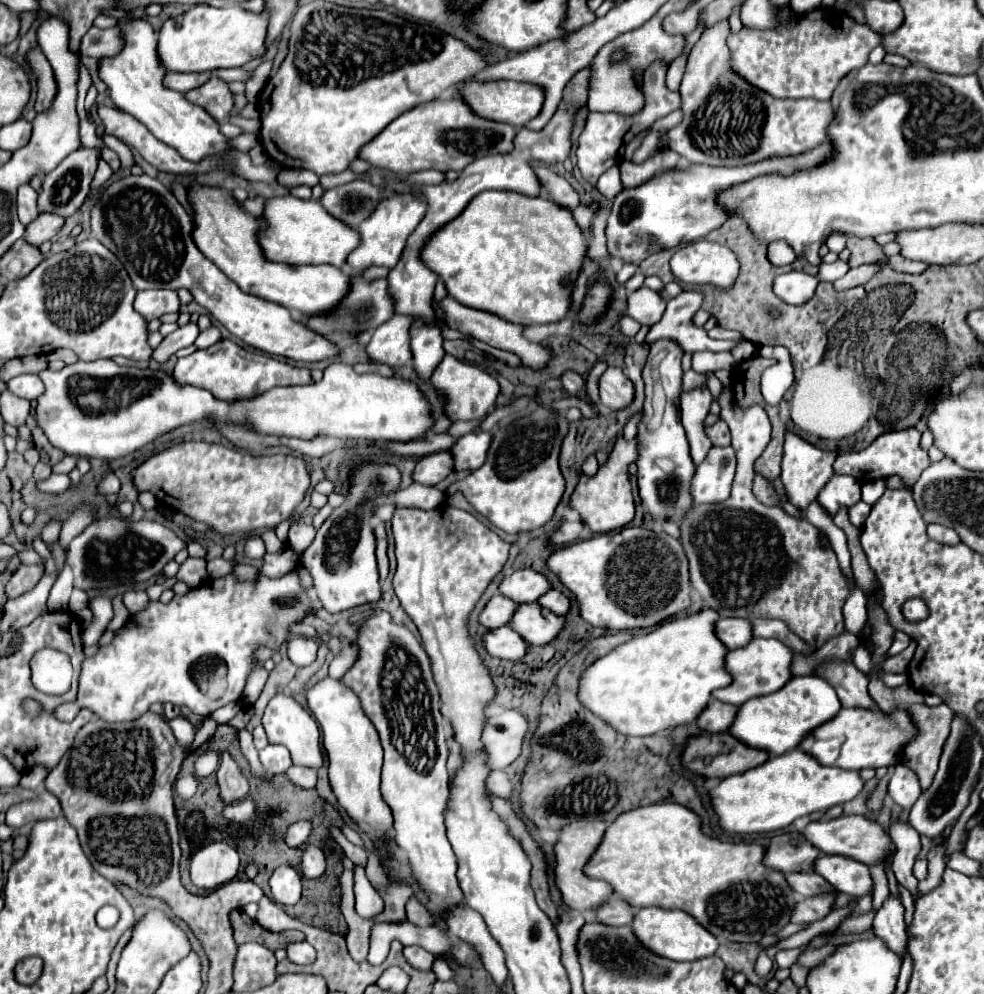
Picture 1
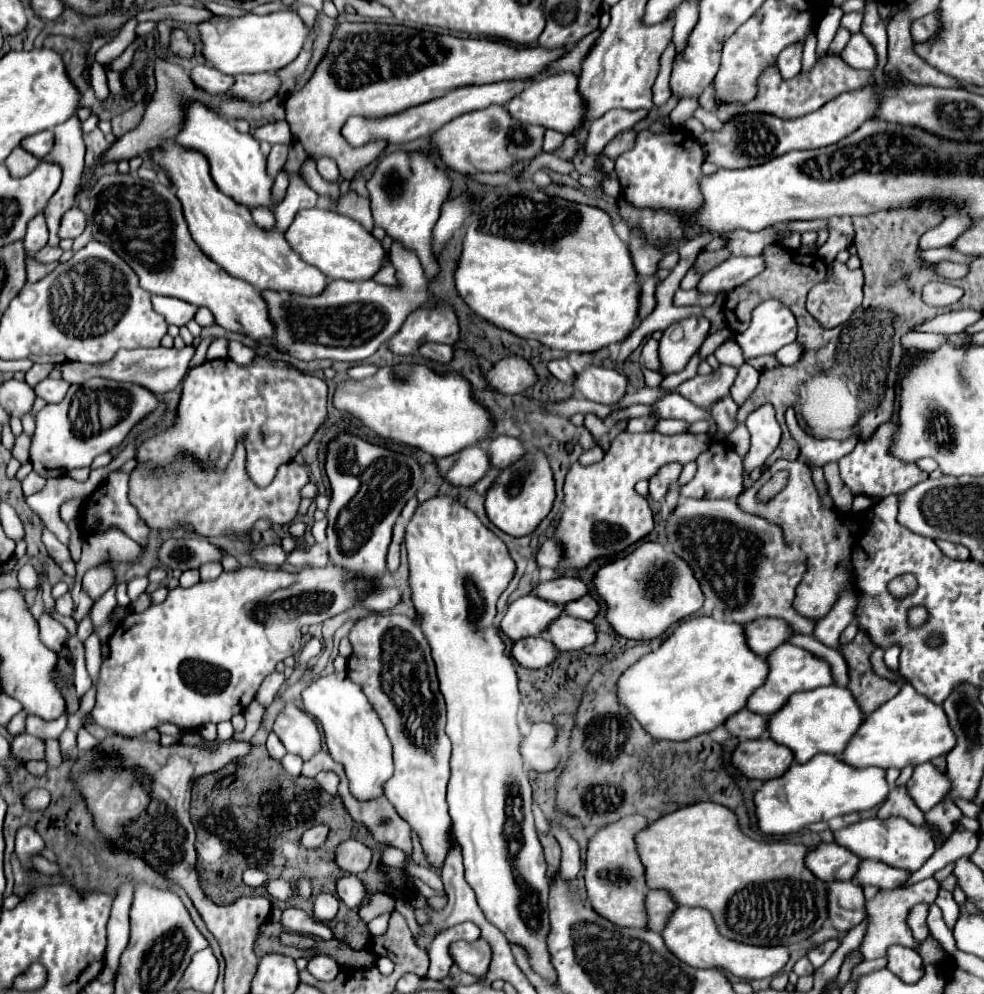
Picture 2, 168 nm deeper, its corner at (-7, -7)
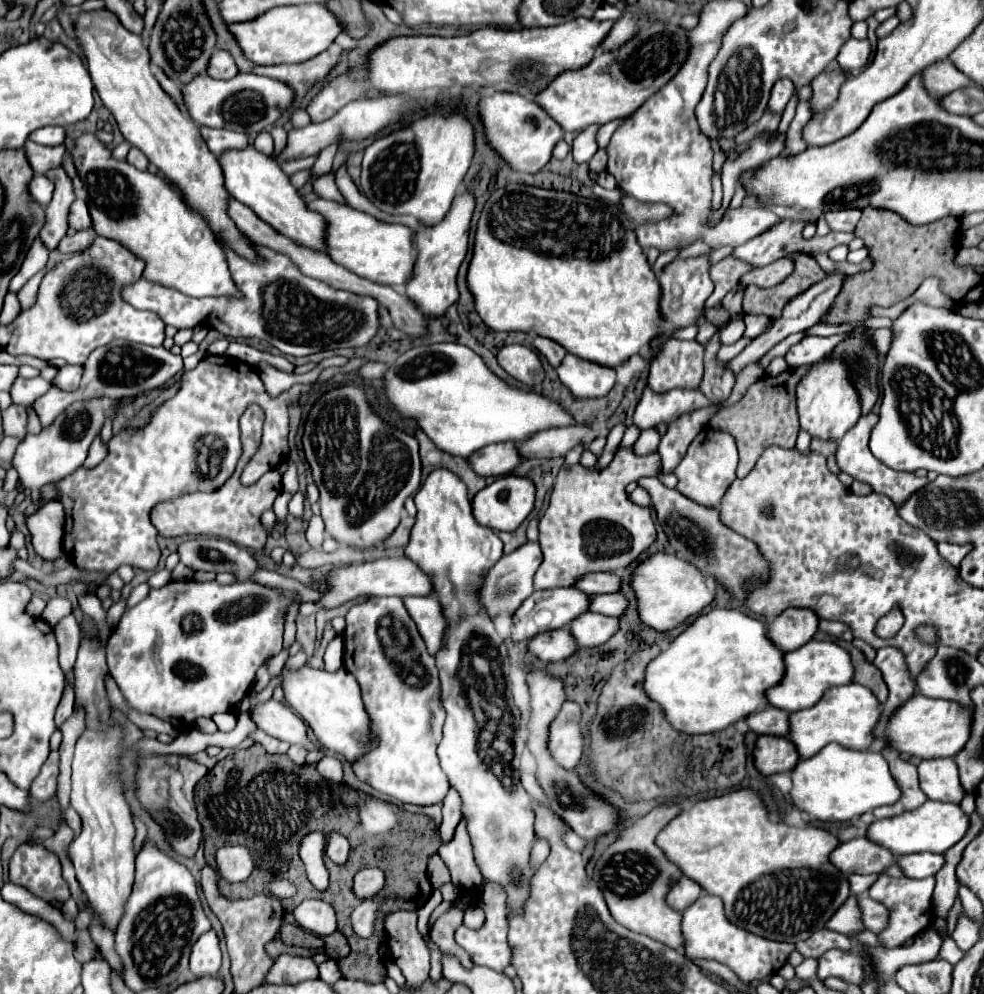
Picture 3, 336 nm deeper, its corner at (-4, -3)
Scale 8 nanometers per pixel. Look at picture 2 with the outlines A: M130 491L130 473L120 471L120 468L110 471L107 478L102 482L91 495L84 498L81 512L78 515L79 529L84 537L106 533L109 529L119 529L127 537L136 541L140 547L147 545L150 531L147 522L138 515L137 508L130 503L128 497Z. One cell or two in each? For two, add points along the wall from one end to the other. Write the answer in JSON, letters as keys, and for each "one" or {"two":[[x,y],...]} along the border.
{"A":"one"}

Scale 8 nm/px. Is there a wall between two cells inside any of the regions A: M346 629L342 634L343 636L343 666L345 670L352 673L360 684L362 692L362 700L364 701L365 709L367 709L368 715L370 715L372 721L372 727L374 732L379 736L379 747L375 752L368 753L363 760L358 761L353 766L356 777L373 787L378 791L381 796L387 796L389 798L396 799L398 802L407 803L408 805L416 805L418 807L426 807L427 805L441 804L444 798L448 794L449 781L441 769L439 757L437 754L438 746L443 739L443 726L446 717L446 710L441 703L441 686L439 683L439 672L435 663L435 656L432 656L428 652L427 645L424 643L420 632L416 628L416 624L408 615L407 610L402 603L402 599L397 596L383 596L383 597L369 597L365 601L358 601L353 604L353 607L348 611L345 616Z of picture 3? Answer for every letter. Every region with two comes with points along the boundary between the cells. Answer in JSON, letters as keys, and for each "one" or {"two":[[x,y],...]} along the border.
{"A":"one"}

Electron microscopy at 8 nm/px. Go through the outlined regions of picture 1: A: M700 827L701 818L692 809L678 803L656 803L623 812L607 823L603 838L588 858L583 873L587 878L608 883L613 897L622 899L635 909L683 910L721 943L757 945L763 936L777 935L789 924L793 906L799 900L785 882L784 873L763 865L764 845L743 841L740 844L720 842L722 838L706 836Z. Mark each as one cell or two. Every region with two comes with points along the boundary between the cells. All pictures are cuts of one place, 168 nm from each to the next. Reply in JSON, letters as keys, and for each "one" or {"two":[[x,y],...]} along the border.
{"A":"one"}

